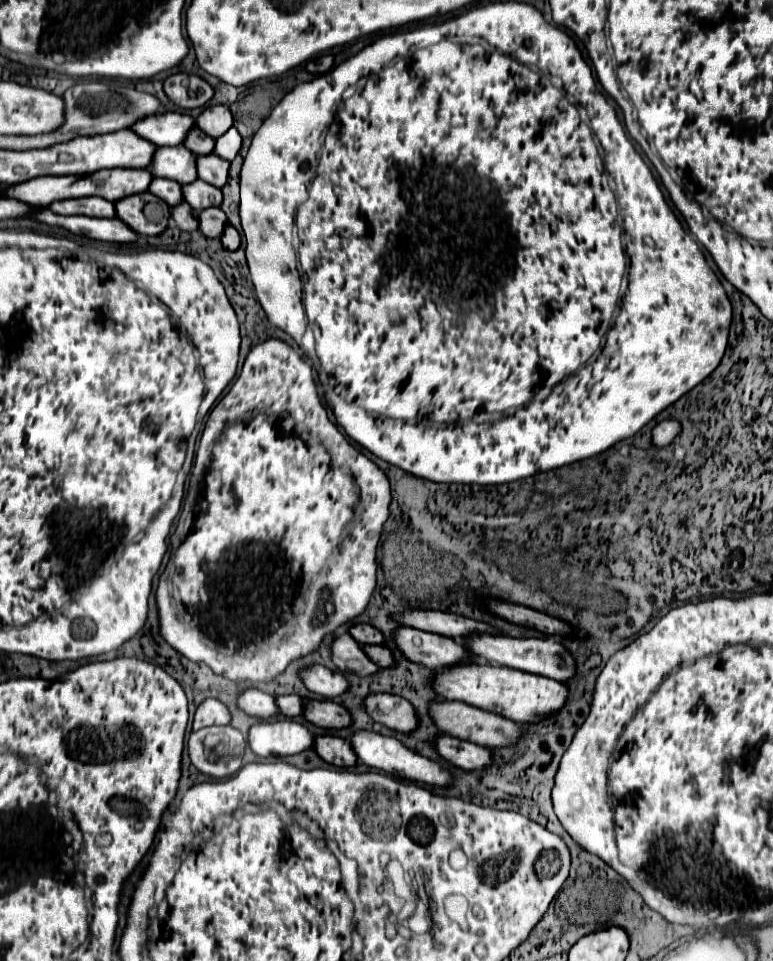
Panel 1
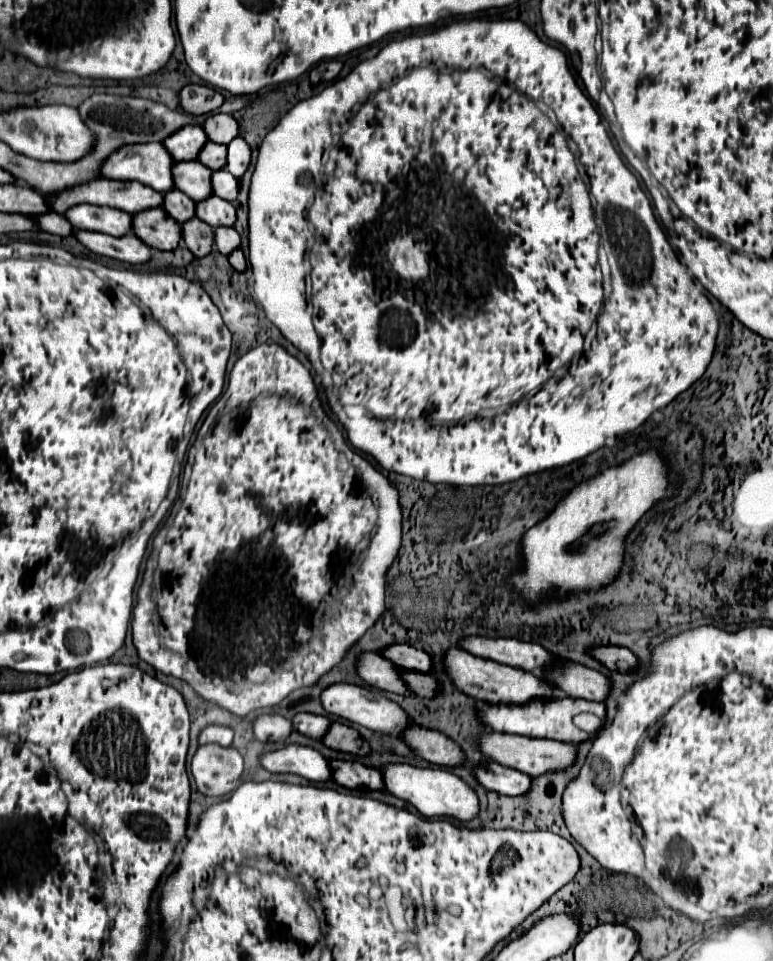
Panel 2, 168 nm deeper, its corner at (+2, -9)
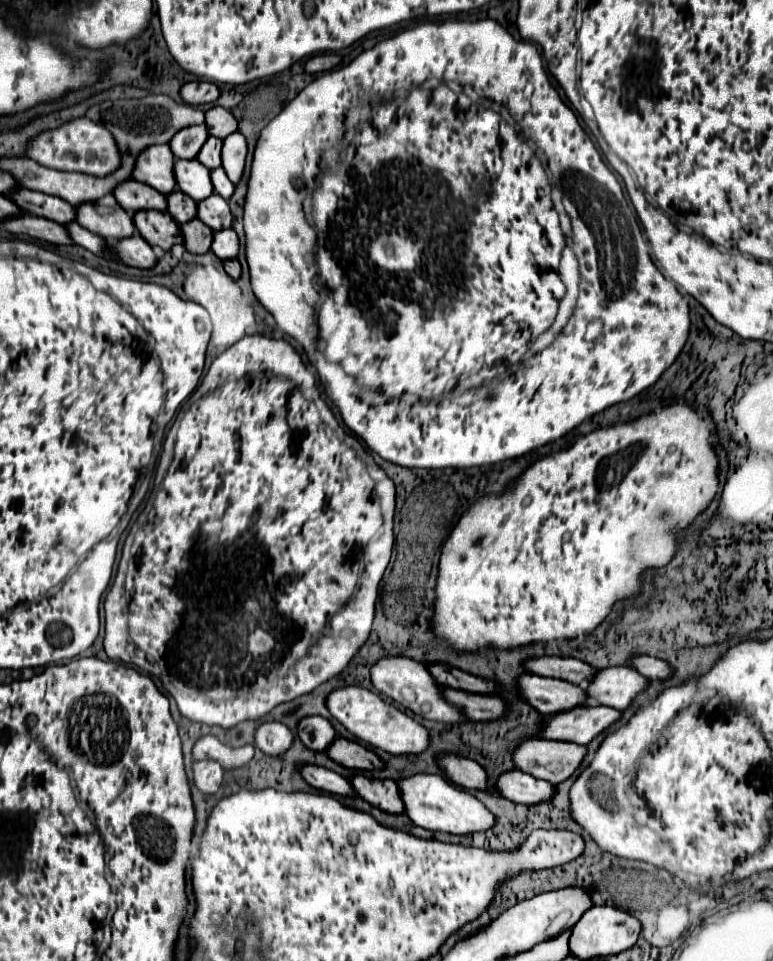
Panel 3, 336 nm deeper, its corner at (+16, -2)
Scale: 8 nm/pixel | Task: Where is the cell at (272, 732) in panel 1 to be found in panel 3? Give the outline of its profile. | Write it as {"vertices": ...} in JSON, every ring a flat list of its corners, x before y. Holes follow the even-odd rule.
{"vertices":[[304,764,304,766,300,766,300,776,312,788,318,788,318,790,324,790,330,794,338,794,338,796,356,796,352,786,348,786,348,780,328,768,322,768,316,764,312,764,312,766]]}

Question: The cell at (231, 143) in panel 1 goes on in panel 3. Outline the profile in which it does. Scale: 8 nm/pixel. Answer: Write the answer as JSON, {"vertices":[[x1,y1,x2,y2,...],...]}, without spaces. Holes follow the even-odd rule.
{"vertices":[[240,132,230,134,224,138,224,146,222,146,222,168,226,170,228,178,238,184,242,170,244,170,244,162,246,162,246,140]]}

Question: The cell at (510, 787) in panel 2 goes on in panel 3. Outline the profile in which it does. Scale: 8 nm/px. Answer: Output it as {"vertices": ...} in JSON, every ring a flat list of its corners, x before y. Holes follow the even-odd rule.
{"vertices":[[522,770,502,772,496,778,494,786,500,796,520,804,532,804,532,802,542,802,544,798,552,798,552,788,554,788,544,780,524,774]]}

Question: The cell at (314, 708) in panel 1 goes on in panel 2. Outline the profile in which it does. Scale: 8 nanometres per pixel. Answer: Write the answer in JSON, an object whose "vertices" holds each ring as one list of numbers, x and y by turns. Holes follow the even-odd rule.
{"vertices":[[332,723,332,727,328,729,324,741,326,747,334,749,334,751,342,751,342,753,352,753,358,757,370,755,370,747,368,743,360,737,360,733,348,725,340,725,340,723]]}

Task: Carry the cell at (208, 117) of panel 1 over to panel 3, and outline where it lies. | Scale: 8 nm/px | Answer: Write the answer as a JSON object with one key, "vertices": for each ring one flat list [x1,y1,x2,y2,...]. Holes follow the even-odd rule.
{"vertices":[[214,106,206,112,206,126,208,126,208,134,216,138,226,138,228,134,238,130,238,122,232,116,232,112,222,106]]}

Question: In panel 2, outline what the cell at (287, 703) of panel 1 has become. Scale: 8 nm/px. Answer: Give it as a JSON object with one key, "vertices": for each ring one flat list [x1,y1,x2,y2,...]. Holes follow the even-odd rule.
{"vertices":[[298,713,294,719,294,729,300,731,302,735,306,737,312,737,312,739,322,739,324,733,328,733,332,721,324,715,312,715,312,713]]}

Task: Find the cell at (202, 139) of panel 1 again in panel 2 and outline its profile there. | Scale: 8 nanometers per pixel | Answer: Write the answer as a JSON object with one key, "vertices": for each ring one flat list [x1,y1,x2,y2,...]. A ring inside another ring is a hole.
{"vertices":[[208,141,208,143,204,145,204,149,200,151,198,161,200,161,202,165,206,165,208,169,212,169,212,171,224,169,224,167,226,167,226,145,218,145,218,143]]}

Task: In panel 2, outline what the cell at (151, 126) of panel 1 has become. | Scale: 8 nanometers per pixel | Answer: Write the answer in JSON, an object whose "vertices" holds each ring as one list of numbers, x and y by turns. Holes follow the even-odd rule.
{"vertices":[[186,125,178,133,170,135,164,145,174,157,174,161,194,161,198,159,198,153,202,151,202,145,206,145,208,137,200,125]]}

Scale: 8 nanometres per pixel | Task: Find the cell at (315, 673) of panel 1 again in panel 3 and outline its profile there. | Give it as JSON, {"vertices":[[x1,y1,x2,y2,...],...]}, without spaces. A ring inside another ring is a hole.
{"vertices":[[344,686,332,690,326,698,326,708,356,738,390,754,420,754,428,748,428,732,424,726,362,686]]}

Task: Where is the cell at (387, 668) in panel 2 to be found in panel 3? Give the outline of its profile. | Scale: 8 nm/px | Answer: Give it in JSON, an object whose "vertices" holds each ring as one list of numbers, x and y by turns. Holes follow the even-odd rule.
{"vertices":[[384,656,380,658,372,668,370,668,370,678,372,678,372,684,376,686,378,692,390,696,394,702,410,708,412,712,416,712,418,716,424,716,428,720,438,720,438,722,460,722,460,720,466,720,458,708,450,706,438,692,438,684,436,680,428,674,426,666,416,662,416,660,410,660,406,656],[406,690,412,690,414,694,414,702,406,700,404,698,404,692]]}

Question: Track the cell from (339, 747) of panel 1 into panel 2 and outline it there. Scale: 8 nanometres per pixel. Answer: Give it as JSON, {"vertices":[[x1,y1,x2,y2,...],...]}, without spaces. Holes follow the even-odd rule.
{"vertices":[[330,761,330,767,334,773,334,781,346,789,384,789,384,779,378,769,368,769,358,761]]}

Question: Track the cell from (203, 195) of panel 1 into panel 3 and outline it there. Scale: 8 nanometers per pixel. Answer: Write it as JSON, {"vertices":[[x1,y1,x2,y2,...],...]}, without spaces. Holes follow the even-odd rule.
{"vertices":[[212,194,206,200,198,202,198,218,212,230,224,230,232,226,232,214,228,202,218,194]]}

